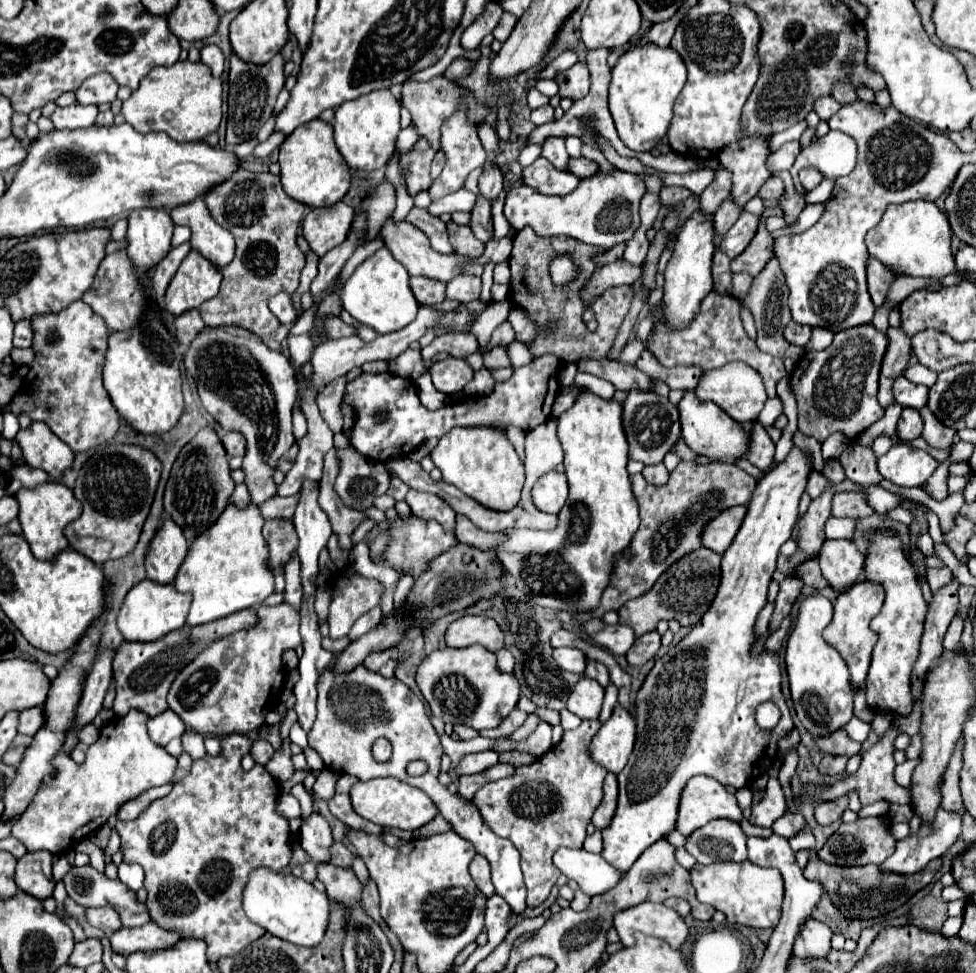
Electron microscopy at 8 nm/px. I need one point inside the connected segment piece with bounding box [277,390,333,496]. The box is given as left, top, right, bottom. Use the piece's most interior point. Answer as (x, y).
(309, 464)

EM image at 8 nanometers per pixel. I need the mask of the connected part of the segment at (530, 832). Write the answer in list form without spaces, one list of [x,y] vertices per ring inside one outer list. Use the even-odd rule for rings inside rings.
[[[583,720],[579,728],[563,734],[563,740],[529,766],[515,770],[511,778],[485,784],[473,804],[487,826],[501,838],[513,842],[521,854],[521,870],[527,886],[527,906],[535,908],[545,902],[559,878],[551,862],[559,846],[583,848],[585,828],[603,796],[603,778],[607,770],[589,756],[589,744],[601,728],[599,720]]]

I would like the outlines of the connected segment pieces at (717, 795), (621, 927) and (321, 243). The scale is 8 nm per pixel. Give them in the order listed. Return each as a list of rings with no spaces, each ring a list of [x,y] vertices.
[[[695,776],[687,782],[679,804],[677,830],[687,838],[693,830],[705,826],[709,820],[727,818],[741,822],[743,812],[737,806],[735,794],[729,794],[723,784],[707,776]]]
[[[643,902],[635,908],[627,908],[615,916],[615,930],[623,942],[623,946],[633,946],[633,934],[643,932],[647,936],[663,938],[671,948],[679,950],[679,946],[687,940],[689,928],[683,918],[665,904]]]
[[[337,202],[329,208],[315,208],[303,220],[303,236],[317,256],[327,254],[347,238],[355,212],[345,204]]]

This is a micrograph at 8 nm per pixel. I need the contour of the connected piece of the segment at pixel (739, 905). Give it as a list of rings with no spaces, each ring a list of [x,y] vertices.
[[[715,862],[715,864],[695,864],[691,868],[691,880],[697,890],[697,900],[703,904],[711,904],[715,910],[721,910],[731,924],[743,924],[751,928],[775,928],[781,918],[781,904],[783,904],[783,878],[775,868],[761,868],[745,862]]]

